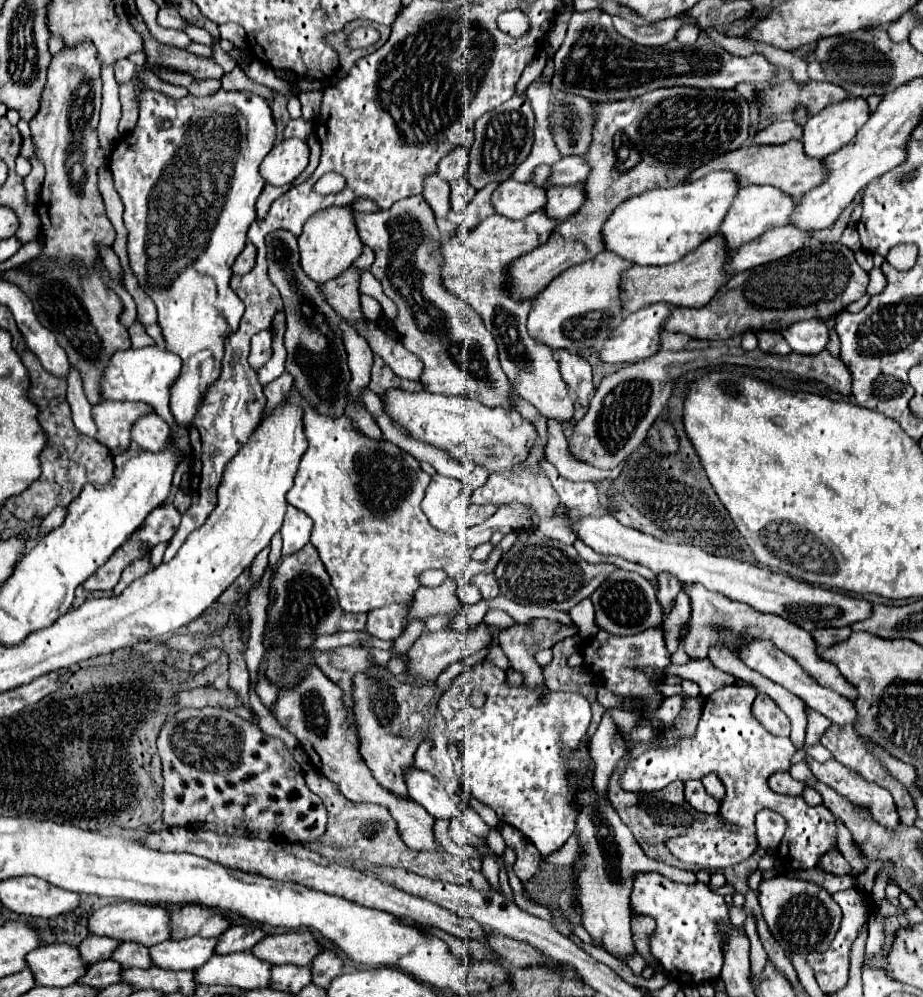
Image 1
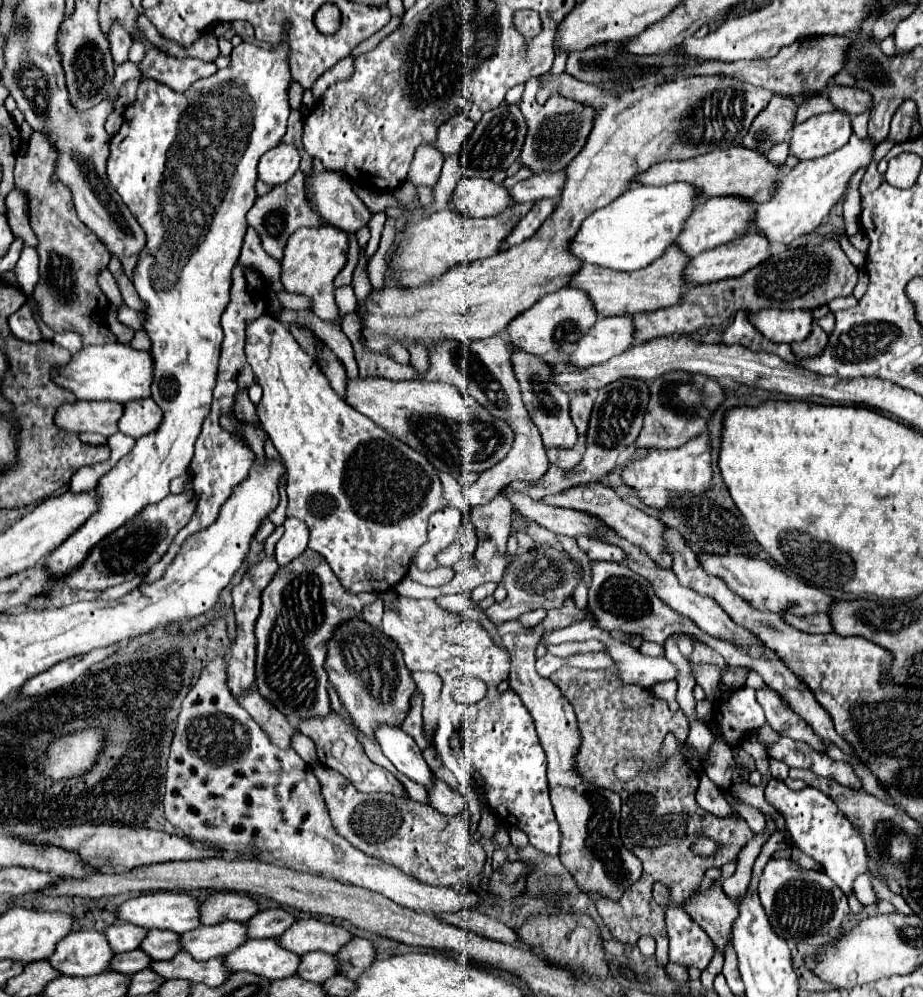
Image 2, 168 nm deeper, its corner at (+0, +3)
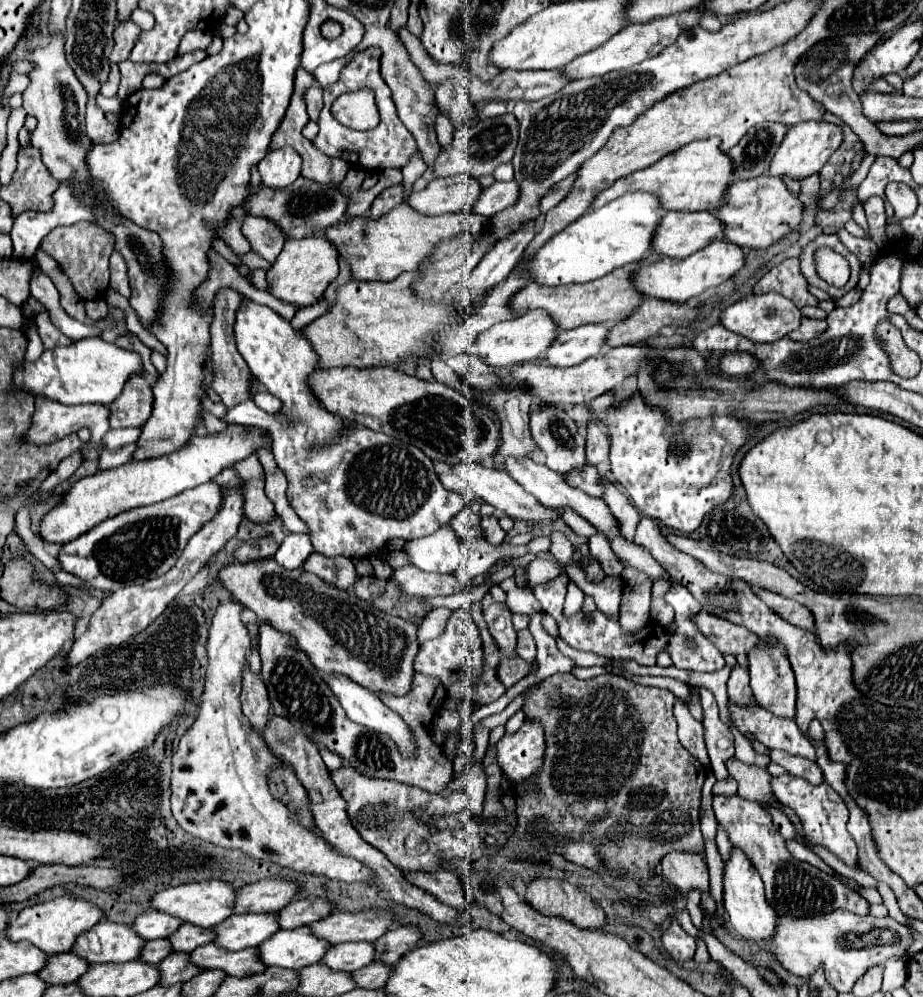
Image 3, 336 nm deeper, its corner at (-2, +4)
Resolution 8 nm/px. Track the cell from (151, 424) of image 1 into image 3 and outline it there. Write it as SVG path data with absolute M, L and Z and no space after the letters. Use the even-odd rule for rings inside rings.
M133 374L125 382L125 390L109 404L109 424L111 428L143 426L151 416L151 408L151 380L145 374Z

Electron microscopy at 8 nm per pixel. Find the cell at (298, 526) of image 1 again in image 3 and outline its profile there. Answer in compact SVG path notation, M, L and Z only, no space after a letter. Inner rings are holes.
M289 534L273 558L285 570L295 570L303 566L305 558L309 558L311 552L313 552L313 546L307 534Z

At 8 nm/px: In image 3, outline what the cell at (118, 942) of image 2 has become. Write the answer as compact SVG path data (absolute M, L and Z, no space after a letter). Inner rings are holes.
M151 910L133 922L133 930L137 930L137 934L145 940L157 940L157 938L169 938L181 924L183 924L181 918L173 918L171 914Z

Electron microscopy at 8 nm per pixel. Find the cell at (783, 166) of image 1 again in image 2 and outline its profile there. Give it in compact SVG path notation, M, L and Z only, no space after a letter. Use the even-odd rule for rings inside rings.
M731 147L727 151L711 151L707 155L699 155L695 159L685 161L665 161L653 165L649 171L641 173L637 177L639 183L645 185L667 185L675 181L685 181L701 189L705 197L717 197L717 195L741 195L755 203L765 203L767 197L771 197L771 187L775 187L775 179L779 179L781 167L773 165L767 155L755 149L747 147Z

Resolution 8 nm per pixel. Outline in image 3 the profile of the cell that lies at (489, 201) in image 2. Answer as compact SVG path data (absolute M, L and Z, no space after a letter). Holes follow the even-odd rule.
M467 174L453 178L435 178L423 190L413 190L407 198L407 206L427 216L463 212L473 208L479 194L479 182L475 178L467 178Z

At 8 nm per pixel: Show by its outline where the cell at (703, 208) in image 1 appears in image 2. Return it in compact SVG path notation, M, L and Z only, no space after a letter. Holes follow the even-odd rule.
M669 183L659 187L635 185L583 221L577 237L571 241L571 251L585 263L617 271L647 267L675 243L679 231L683 231L683 223L687 223L687 215L691 215L691 211L695 211L703 201L707 201L707 197L687 183Z

